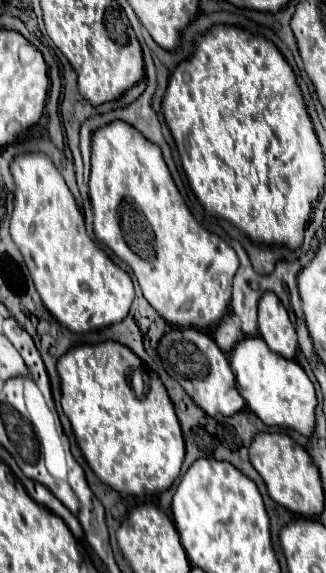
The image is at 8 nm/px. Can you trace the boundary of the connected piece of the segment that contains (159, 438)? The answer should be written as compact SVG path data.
M119 342L101 344L80 344L65 352L57 362L61 376L61 406L71 420L77 444L91 466L93 474L113 490L129 496L151 496L165 492L179 476L185 444L179 420L173 410L173 402L159 380L159 376L145 366L127 346Z

